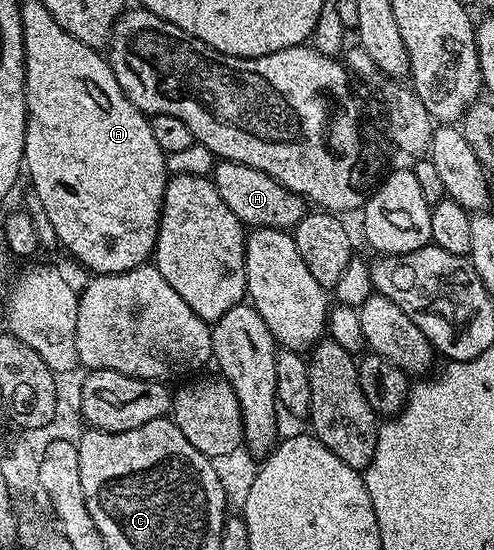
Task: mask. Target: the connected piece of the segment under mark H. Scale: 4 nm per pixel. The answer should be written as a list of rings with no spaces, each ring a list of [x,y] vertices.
[[[220,160],[210,173],[212,185],[222,194],[222,202],[230,206],[230,214],[238,218],[241,224],[249,229],[283,228],[295,229],[298,222],[306,214],[306,201],[298,193],[282,186],[270,174],[262,174],[262,170],[254,170],[245,164],[233,160]]]

